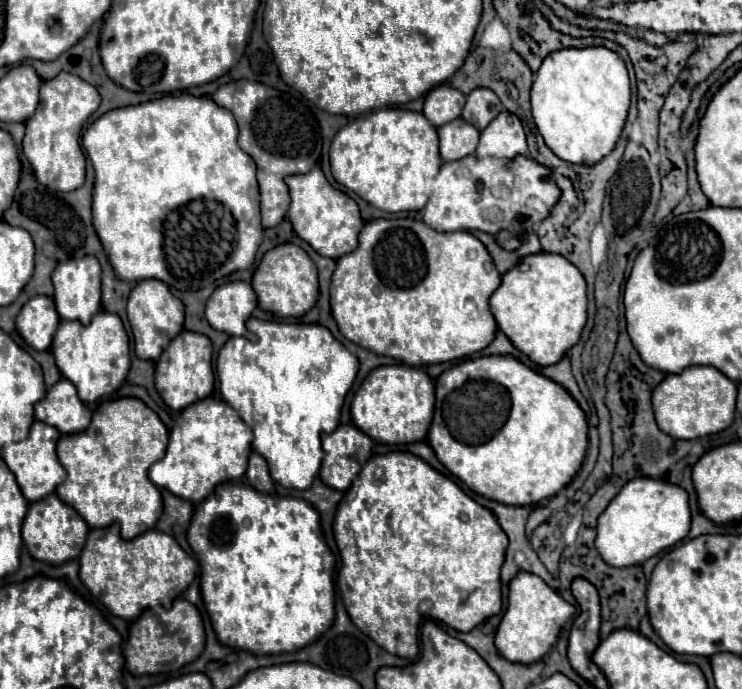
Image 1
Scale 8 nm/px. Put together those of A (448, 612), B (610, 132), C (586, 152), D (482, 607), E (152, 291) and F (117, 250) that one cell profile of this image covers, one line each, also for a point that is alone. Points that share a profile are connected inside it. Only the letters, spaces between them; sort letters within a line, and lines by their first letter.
A D
B C
E
F

